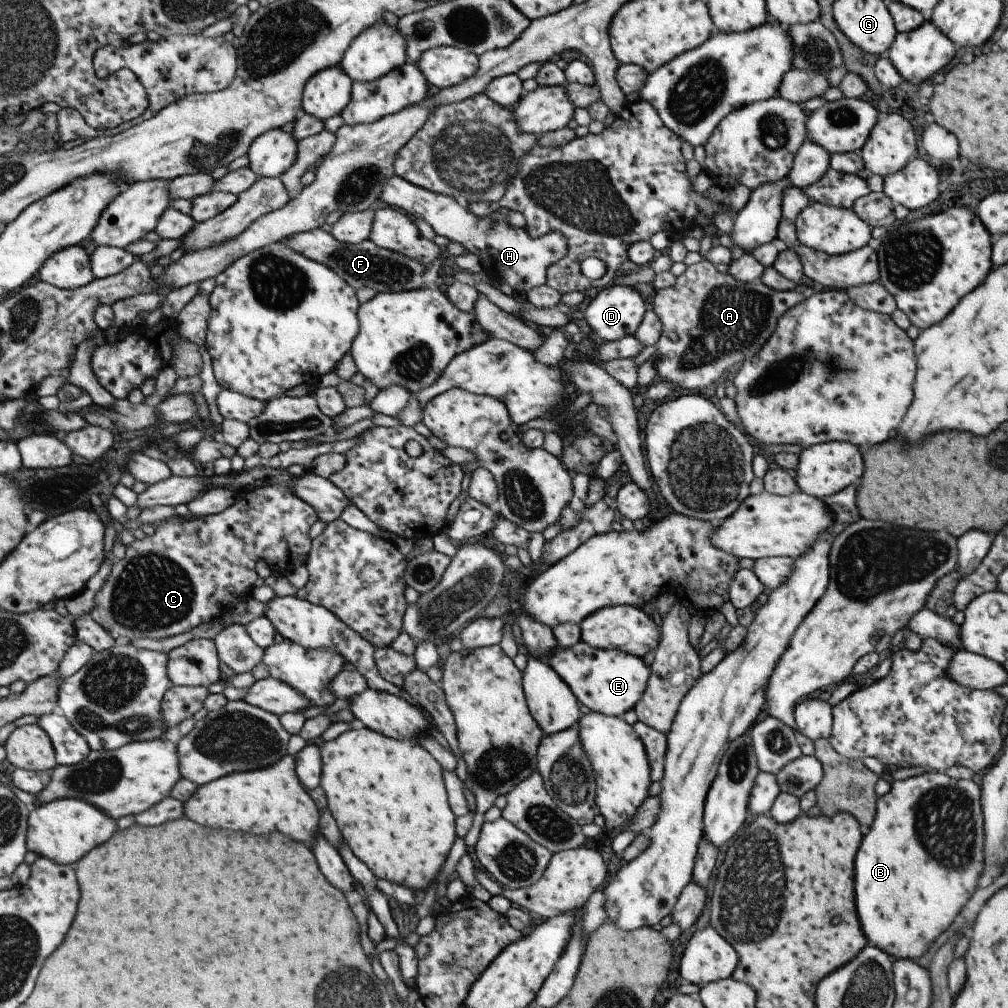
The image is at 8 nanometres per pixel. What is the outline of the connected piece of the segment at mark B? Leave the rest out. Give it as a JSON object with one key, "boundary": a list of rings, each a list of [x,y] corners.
{"boundary":[[[924,771],[917,776],[905,778],[905,780],[893,780],[890,784],[889,792],[879,797],[875,804],[875,815],[869,832],[862,836],[857,853],[853,858],[853,890],[855,890],[855,909],[863,936],[867,938],[867,943],[877,946],[885,954],[889,954],[892,960],[897,958],[907,958],[908,960],[918,960],[923,956],[933,941],[953,922],[953,918],[959,914],[959,910],[969,900],[973,890],[977,888],[981,866],[983,866],[983,822],[981,818],[981,808],[979,806],[979,788],[972,780],[954,780],[944,773],[936,771]]]}

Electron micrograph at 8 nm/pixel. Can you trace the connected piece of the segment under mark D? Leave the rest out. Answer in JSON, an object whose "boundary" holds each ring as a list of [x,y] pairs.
{"boundary":[[[612,285],[601,289],[589,302],[583,319],[591,332],[606,342],[633,335],[649,309],[633,287]]]}

